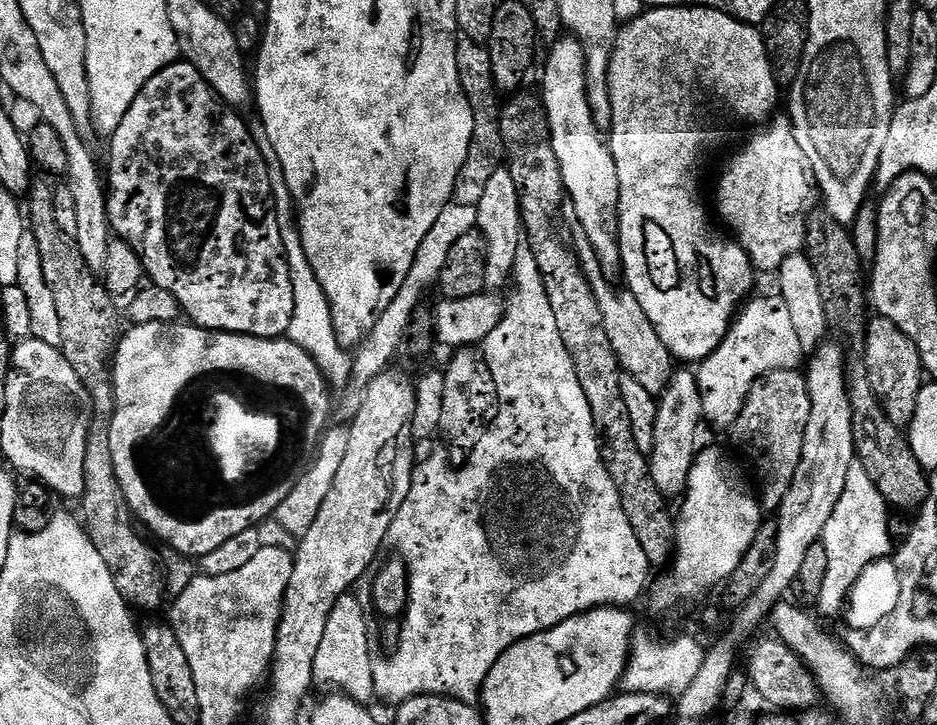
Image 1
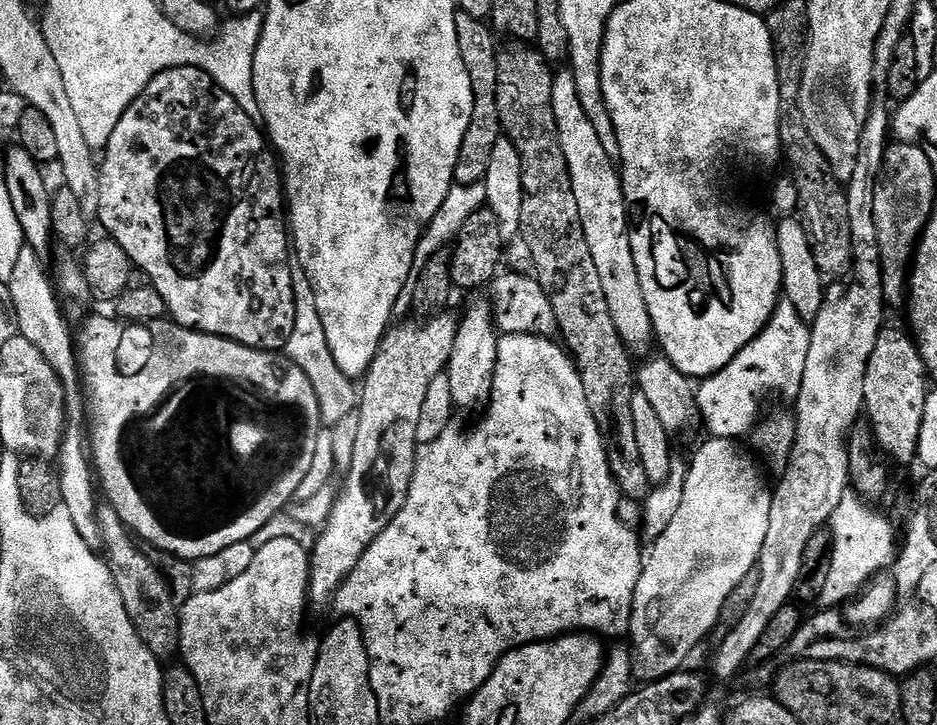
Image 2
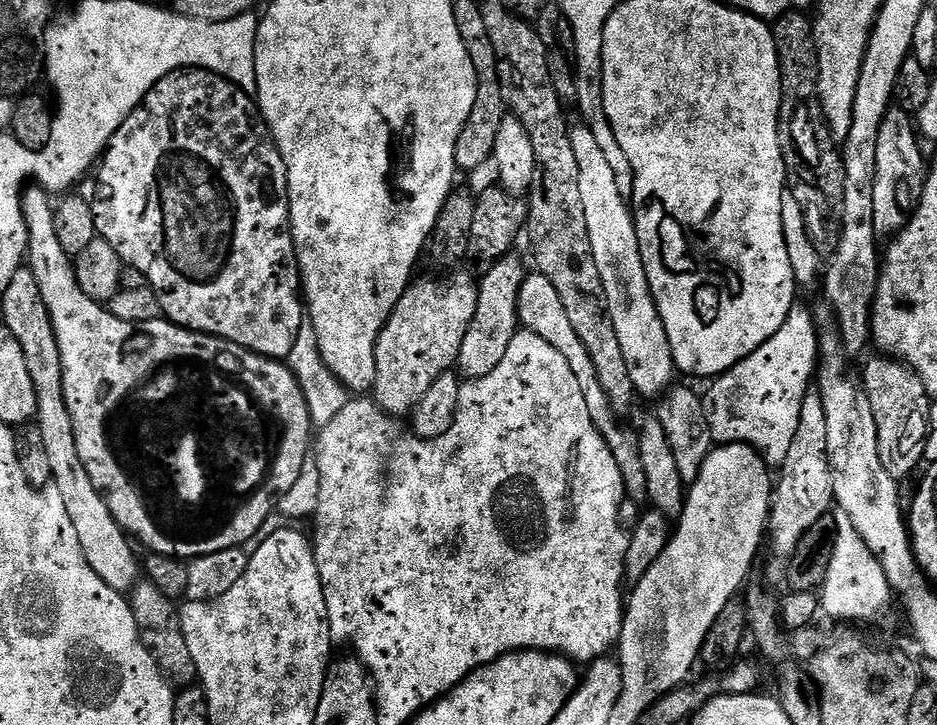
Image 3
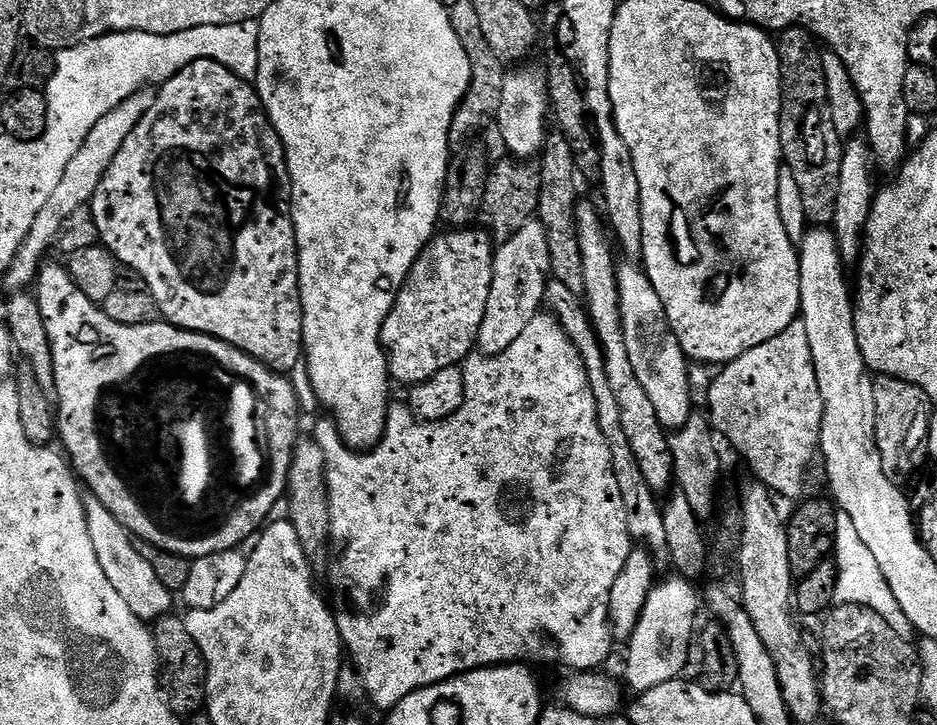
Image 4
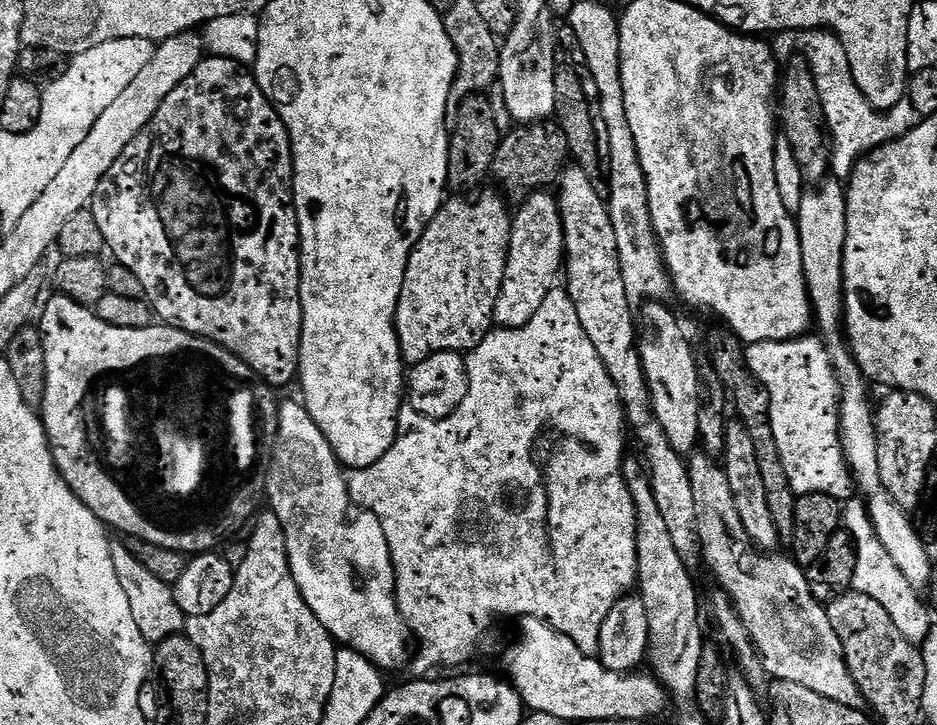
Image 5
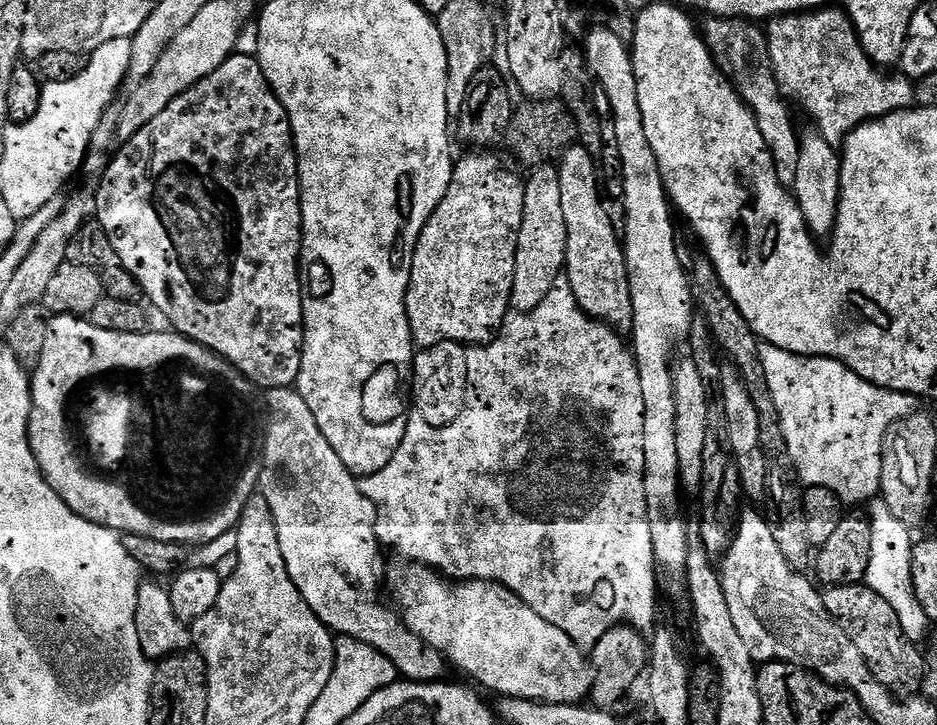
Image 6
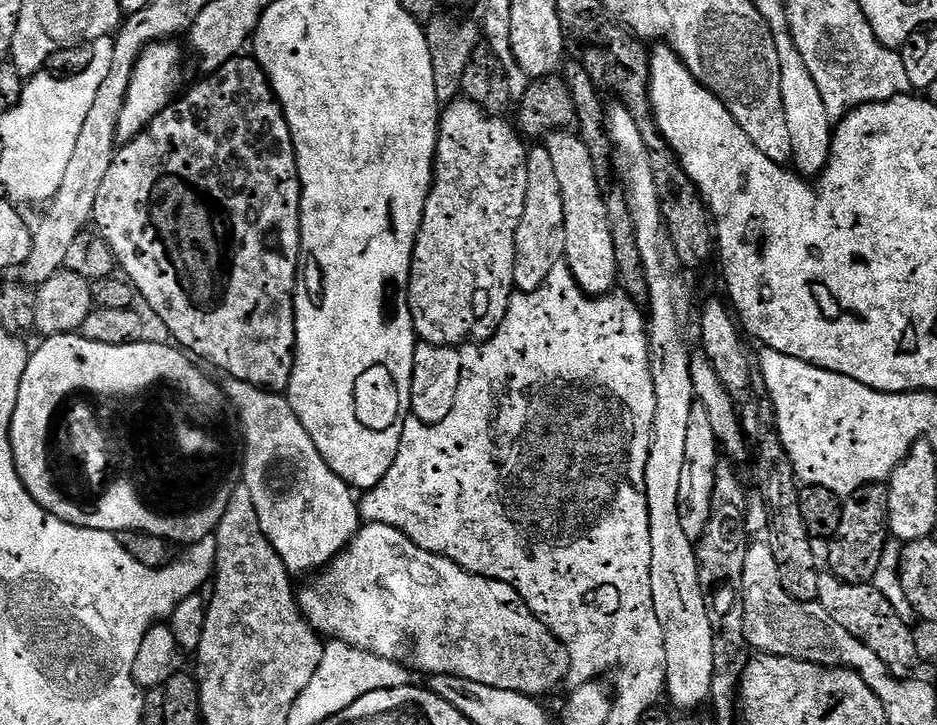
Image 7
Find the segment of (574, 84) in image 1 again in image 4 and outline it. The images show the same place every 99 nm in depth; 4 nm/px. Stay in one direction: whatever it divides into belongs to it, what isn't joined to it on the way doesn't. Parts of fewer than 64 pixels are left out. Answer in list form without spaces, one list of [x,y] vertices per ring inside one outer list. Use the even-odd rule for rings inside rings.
[[[624,263],[617,267],[616,273],[620,287],[622,330],[630,362],[634,365],[634,378],[642,382],[642,390],[646,390],[650,403],[658,413],[658,422],[662,422],[665,430],[675,430],[694,415],[692,380],[688,377],[690,361],[666,318],[666,306],[662,306],[662,298],[658,298],[658,290],[654,290],[648,273],[639,263]]]

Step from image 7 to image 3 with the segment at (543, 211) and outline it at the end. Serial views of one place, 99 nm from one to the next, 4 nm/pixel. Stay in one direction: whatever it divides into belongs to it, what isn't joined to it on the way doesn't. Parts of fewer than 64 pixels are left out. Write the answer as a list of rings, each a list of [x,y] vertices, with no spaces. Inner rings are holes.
[[[509,254],[495,261],[489,268],[492,269],[485,274],[484,281],[481,279],[478,284],[480,293],[474,322],[470,322],[470,330],[466,330],[466,338],[462,338],[458,368],[468,378],[490,375],[498,366],[498,362],[506,358],[506,349],[509,348],[518,331],[519,292],[526,277],[524,264],[516,254]]]

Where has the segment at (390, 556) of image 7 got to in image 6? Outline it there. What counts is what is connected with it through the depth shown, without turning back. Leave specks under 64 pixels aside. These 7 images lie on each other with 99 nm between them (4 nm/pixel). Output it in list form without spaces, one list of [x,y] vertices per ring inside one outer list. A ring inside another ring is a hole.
[[[404,566],[392,584],[395,607],[404,625],[419,636],[421,642],[440,653],[449,665],[461,668],[477,680],[481,689],[497,692],[497,697],[540,700],[543,704],[584,704],[592,695],[593,666],[585,653],[558,626],[546,622],[522,598],[486,580],[453,582],[441,573],[423,566]]]

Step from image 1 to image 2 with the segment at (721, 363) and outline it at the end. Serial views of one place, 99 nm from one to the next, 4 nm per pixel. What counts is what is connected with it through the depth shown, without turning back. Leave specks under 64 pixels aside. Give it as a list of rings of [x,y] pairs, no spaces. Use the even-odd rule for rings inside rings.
[[[781,299],[764,331],[755,340],[749,342],[721,372],[699,381],[695,389],[696,407],[699,419],[702,424],[704,420],[705,426],[708,427],[707,435],[718,439],[747,437],[758,423],[758,417],[761,415],[759,414],[760,399],[767,392],[781,392],[788,398],[796,397],[800,393],[802,374],[806,370],[806,354],[810,354],[811,337],[809,325],[800,317],[798,310],[794,310],[794,306],[790,306],[788,300]]]

